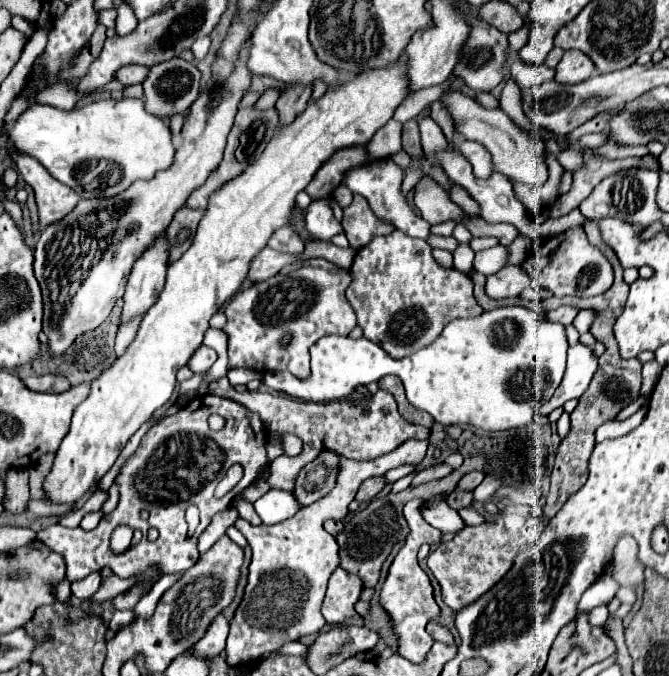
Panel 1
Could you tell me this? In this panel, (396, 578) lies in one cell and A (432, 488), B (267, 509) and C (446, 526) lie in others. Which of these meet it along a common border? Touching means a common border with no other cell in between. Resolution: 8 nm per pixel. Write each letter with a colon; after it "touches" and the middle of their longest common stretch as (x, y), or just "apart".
A: touches (404, 515)
B: apart
C: touches (429, 522)

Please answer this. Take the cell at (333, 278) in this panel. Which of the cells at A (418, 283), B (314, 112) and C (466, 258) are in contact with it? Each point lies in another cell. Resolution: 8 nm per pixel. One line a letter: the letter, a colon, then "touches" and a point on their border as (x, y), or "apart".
A: touches (347, 298)
B: touches (229, 300)
C: apart

